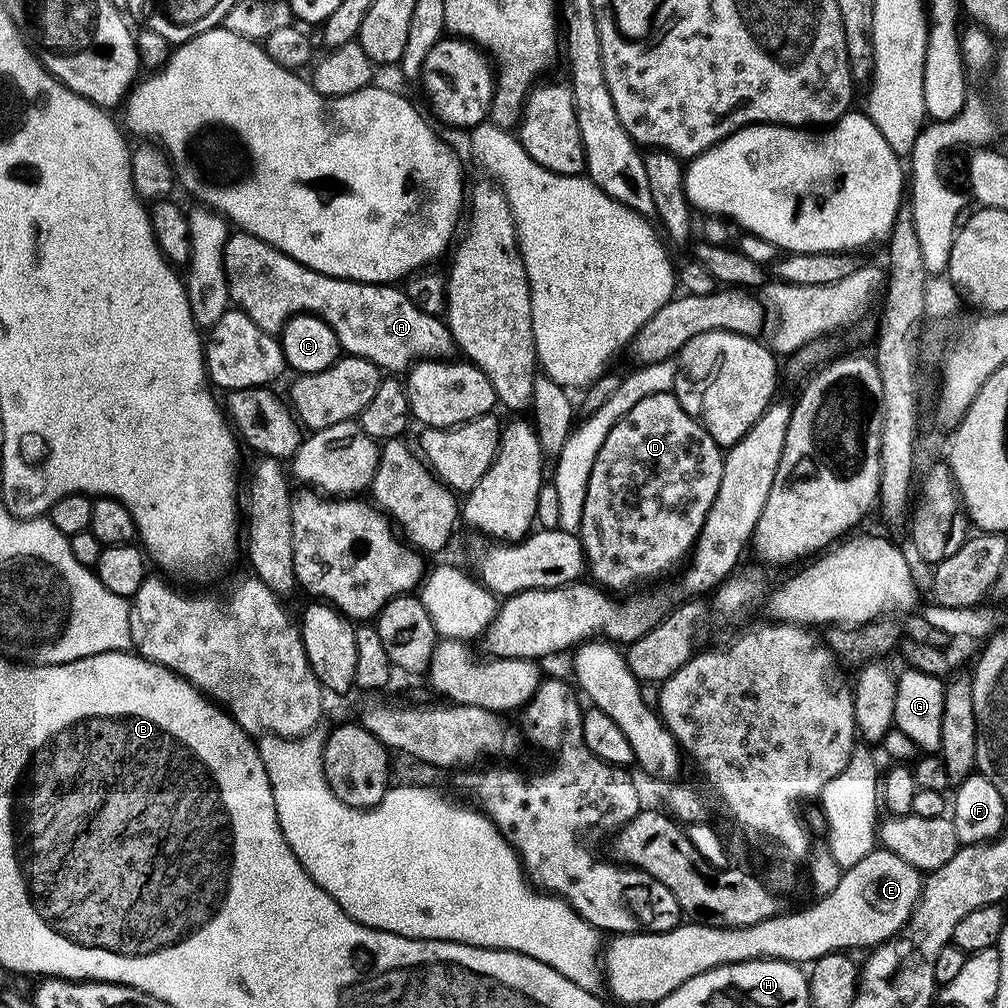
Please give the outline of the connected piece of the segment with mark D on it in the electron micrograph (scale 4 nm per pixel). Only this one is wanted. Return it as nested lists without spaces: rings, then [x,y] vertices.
[[[663,392],[662,394],[650,394],[646,398],[642,398],[642,402],[638,402],[638,406],[631,408],[610,430],[610,434],[606,434],[606,442],[602,442],[602,450],[598,450],[598,454],[594,458],[594,466],[590,470],[586,502],[582,506],[582,522],[578,533],[587,560],[587,575],[599,587],[611,590],[616,594],[624,594],[632,590],[627,590],[627,588],[632,588],[635,584],[642,583],[643,580],[656,580],[659,576],[666,575],[675,564],[681,563],[680,565],[683,565],[686,557],[695,549],[696,539],[700,536],[700,531],[706,522],[706,516],[710,514],[710,508],[714,506],[723,473],[724,452],[720,445],[714,442],[714,438],[710,438],[710,434],[695,416],[692,416],[686,410],[682,410],[675,394]]]

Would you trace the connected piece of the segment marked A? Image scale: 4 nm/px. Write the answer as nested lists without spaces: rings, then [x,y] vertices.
[[[236,230],[229,235],[224,247],[224,269],[229,301],[245,312],[258,329],[271,334],[280,333],[284,329],[284,323],[292,316],[311,312],[313,316],[322,318],[322,322],[326,322],[326,326],[330,326],[334,334],[338,334],[340,347],[347,355],[366,358],[388,374],[403,373],[420,360],[443,360],[457,351],[456,342],[445,321],[441,317],[418,310],[418,306],[414,306],[414,302],[410,302],[410,298],[404,293],[403,287],[367,284],[361,280],[327,276],[290,258],[282,250],[262,242],[262,238],[251,236],[249,232]]]

